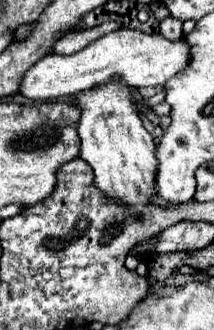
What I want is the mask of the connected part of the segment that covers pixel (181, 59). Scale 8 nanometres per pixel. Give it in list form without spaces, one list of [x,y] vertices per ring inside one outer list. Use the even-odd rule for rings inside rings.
[[[119,29],[101,39],[89,43],[85,49],[73,55],[53,55],[39,59],[23,77],[19,93],[31,101],[43,99],[59,99],[65,95],[75,95],[87,89],[93,89],[101,83],[109,83],[113,77],[119,77],[125,85],[141,89],[141,87],[157,87],[165,85],[169,77],[179,73],[189,61],[189,45],[185,39],[167,41],[163,35],[147,35],[139,29]]]

